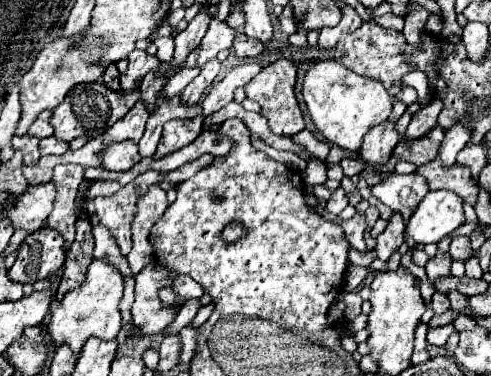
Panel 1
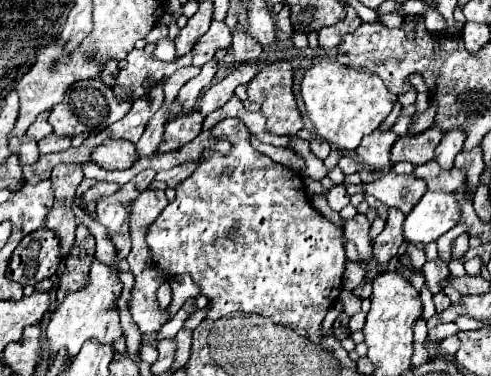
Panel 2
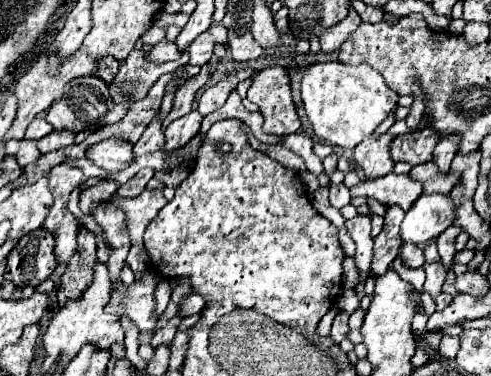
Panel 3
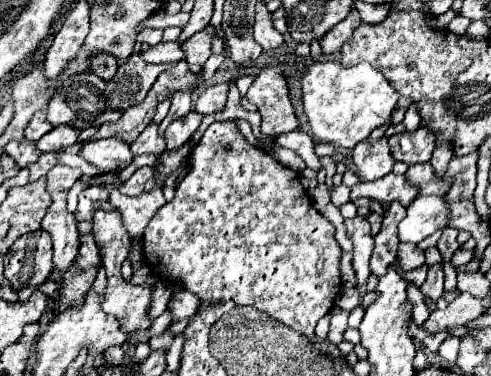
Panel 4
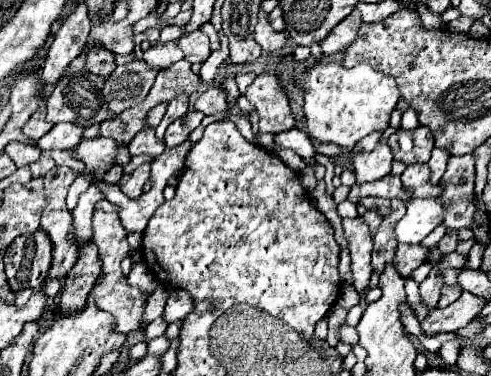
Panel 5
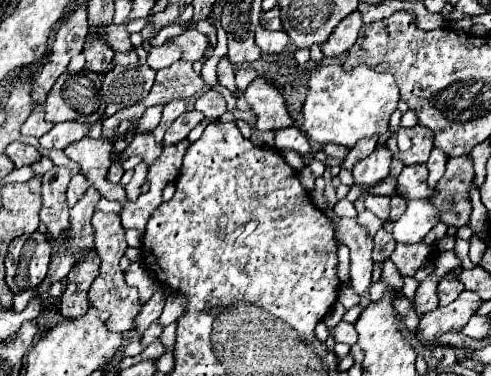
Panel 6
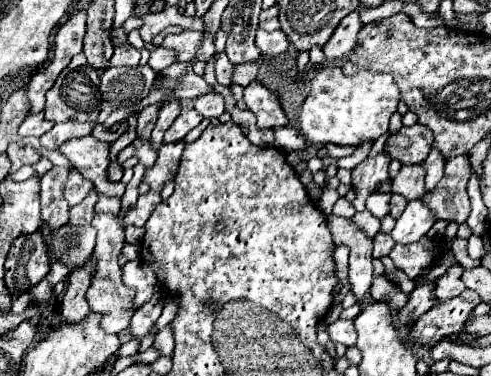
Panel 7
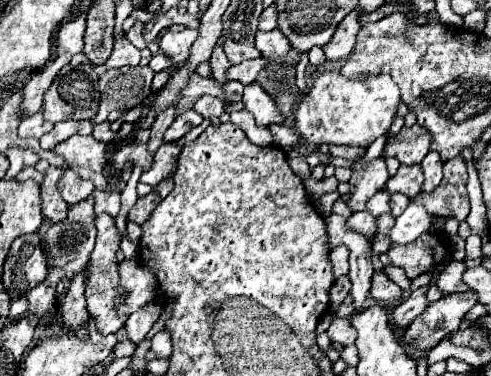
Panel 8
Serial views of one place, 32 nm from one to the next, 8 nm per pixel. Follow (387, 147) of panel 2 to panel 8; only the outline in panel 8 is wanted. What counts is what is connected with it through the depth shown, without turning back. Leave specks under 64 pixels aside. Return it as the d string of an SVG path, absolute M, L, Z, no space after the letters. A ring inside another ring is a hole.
M384 156L368 162L364 170L354 170L354 172L352 172L352 178L350 178L352 198L348 200L348 206L350 206L354 212L366 210L368 198L374 196L378 190L382 190L382 186L386 184L388 178L390 178L390 174L388 174L388 170L386 170L386 160L384 160Z

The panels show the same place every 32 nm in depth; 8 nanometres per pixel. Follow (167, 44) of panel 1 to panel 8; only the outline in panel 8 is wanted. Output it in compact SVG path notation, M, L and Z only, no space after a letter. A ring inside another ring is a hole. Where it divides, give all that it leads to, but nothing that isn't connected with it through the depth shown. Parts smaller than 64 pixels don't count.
M158 50L156 54L152 54L152 60L150 60L150 68L154 70L154 72L162 72L162 70L166 70L166 68L170 68L174 62L172 62L172 58L170 56L166 56L162 50Z

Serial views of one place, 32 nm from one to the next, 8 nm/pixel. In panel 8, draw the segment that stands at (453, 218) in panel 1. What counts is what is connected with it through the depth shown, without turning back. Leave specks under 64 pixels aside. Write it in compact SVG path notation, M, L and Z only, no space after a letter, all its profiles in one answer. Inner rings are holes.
M408 204L408 208L396 218L394 228L390 230L390 240L394 244L408 244L428 232L432 226L432 214L422 204Z

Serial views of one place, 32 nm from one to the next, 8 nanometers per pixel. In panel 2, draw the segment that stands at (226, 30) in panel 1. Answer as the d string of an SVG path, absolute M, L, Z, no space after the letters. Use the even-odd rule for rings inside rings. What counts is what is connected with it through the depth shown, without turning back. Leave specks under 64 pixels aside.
M212 20L210 30L198 40L194 48L194 66L204 66L208 60L214 58L218 50L226 50L232 42L232 32L224 22Z

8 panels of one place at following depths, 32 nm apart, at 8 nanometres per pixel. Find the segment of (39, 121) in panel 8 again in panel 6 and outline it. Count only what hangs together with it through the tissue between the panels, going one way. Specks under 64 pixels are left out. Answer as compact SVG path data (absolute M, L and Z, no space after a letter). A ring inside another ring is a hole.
M34 110L32 116L24 122L22 134L24 134L24 136L40 138L40 136L44 136L52 126L54 126L52 122L46 122L46 120L44 120L44 110Z

